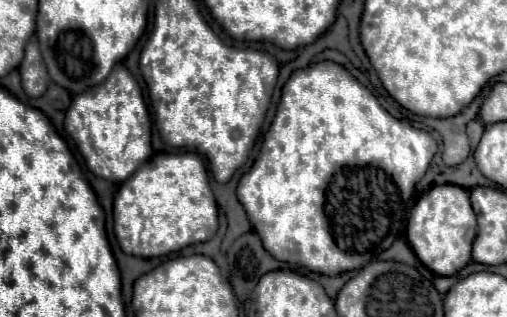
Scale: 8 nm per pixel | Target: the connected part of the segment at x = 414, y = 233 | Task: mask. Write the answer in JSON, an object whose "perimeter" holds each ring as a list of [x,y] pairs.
{"perimeter":[[[454,184],[432,186],[416,202],[410,220],[408,220],[408,242],[422,264],[434,270],[440,276],[454,276],[470,262],[472,242],[476,238],[476,218],[470,206],[468,192]]]}

